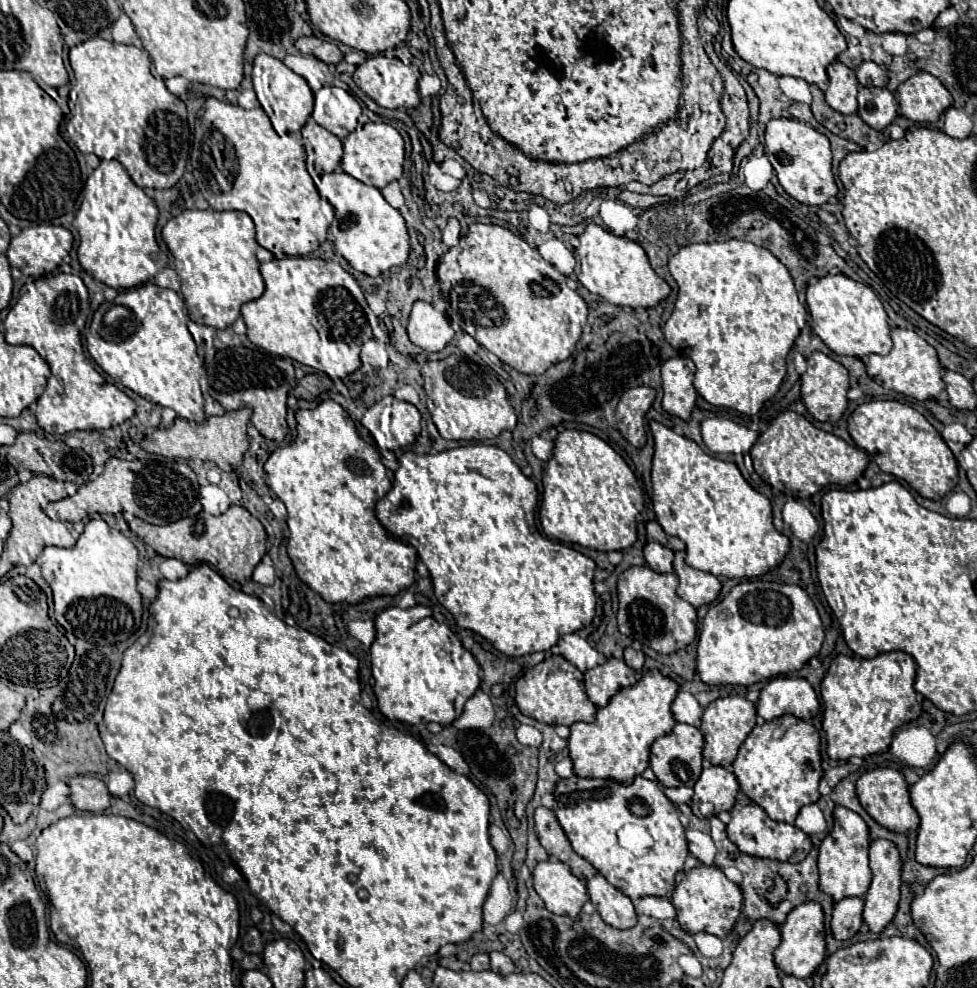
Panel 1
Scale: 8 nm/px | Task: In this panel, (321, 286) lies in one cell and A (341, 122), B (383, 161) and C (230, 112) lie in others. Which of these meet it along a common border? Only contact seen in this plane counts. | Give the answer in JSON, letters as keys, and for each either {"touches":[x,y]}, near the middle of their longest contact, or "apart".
{"A":"apart","B":"apart","C":{"touches":[291,256]}}

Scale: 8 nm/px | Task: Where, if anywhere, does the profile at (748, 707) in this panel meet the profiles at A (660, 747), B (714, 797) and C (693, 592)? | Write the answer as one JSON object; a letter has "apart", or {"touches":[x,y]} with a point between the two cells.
{"A":{"touches":[703,745]},"B":{"touches":[719,766]},"C":"apart"}

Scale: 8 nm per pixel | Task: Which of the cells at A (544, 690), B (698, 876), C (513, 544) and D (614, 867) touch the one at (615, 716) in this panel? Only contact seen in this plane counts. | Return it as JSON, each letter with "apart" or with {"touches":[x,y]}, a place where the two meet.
{"A":{"touches":[585,721]},"B":"apart","C":"apart","D":{"touches":[608,778]}}

